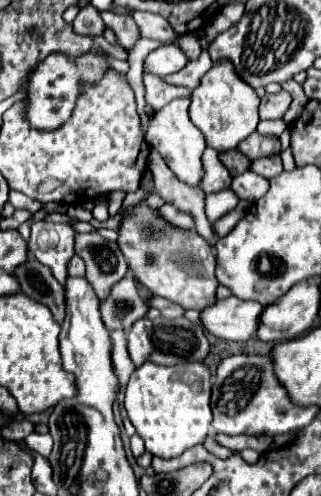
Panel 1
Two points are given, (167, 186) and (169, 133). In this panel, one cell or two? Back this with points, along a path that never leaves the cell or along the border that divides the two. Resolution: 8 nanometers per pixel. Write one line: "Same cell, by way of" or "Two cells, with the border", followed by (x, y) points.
Two cells, with the border (152, 150), (158, 151), (162, 155), (170, 170), (182, 182), (190, 186), (199, 187)

